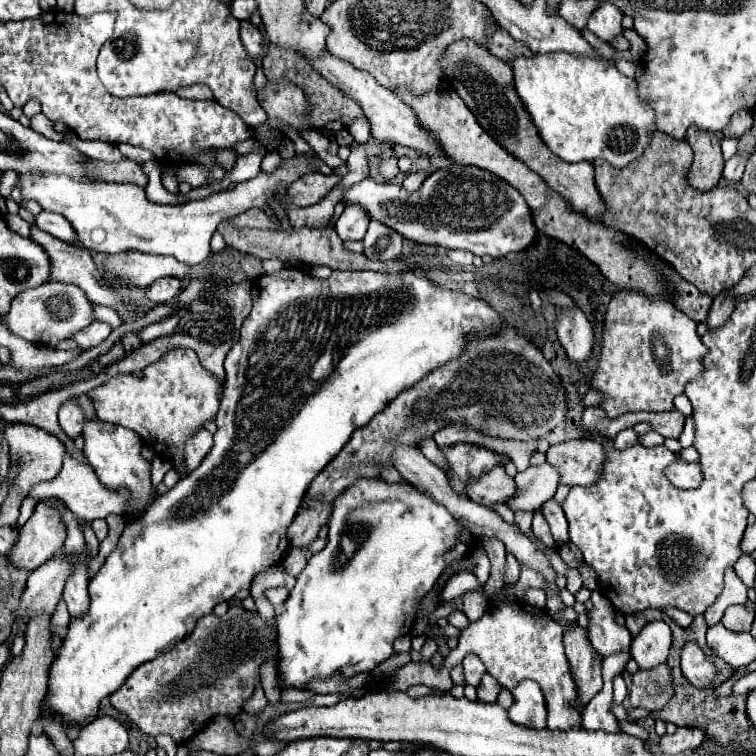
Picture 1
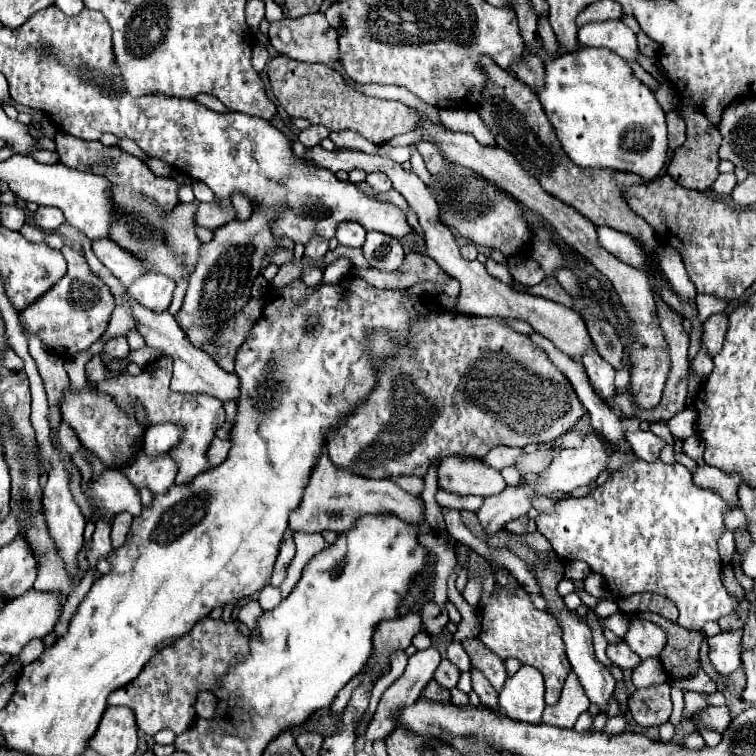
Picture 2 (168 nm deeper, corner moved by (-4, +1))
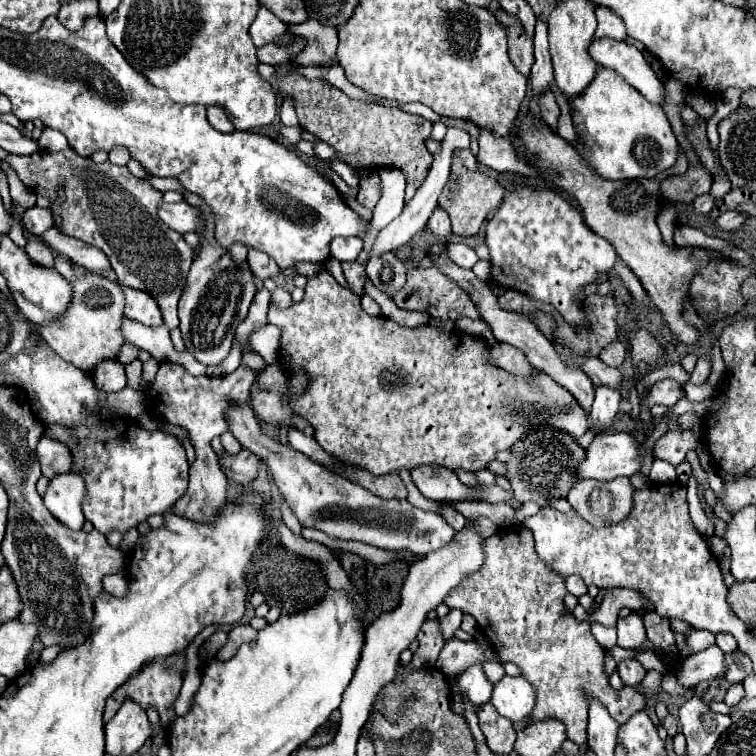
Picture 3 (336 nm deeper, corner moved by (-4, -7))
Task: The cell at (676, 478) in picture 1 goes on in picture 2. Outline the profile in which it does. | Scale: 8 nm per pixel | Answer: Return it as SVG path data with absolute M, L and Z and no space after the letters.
M696 466L692 470L692 480L696 486L700 488L714 488L718 492L728 492L728 502L730 504L738 504L738 486L742 484L742 480L738 476L730 476L730 474L724 474L722 470L714 468L714 466Z

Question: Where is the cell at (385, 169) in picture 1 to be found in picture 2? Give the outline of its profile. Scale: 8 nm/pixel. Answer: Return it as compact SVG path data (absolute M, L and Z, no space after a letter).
M372 172L366 176L366 182L376 190L376 192L388 192L392 188L390 178L384 172Z

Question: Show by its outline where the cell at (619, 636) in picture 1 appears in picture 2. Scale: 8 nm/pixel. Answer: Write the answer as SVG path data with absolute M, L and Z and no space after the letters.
M626 640L608 644L606 654L608 654L608 658L610 658L618 668L622 668L622 670L634 670L634 668L642 662L640 656L636 656L636 654L628 648Z

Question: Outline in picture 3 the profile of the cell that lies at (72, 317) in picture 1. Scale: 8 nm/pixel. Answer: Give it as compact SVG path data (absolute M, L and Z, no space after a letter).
M76 272L78 280L72 284L74 298L68 306L68 312L58 318L54 324L38 328L46 344L62 356L66 362L74 364L82 372L92 372L104 360L116 360L116 352L124 344L122 336L122 310L124 310L124 292L118 282L110 282L98 274Z

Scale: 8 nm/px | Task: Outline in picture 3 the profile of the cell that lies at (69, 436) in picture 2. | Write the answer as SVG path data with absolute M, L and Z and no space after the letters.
M48 436L40 438L40 442L36 446L36 458L40 462L42 476L46 476L46 478L54 478L54 476L70 470L68 448L62 442L52 440Z

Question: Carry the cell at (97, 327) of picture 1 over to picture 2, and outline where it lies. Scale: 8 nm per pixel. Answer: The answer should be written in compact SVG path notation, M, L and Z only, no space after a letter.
M114 336L110 340L104 342L104 348L102 348L102 354L108 354L112 358L126 358L130 352L128 352L128 342L124 336Z

